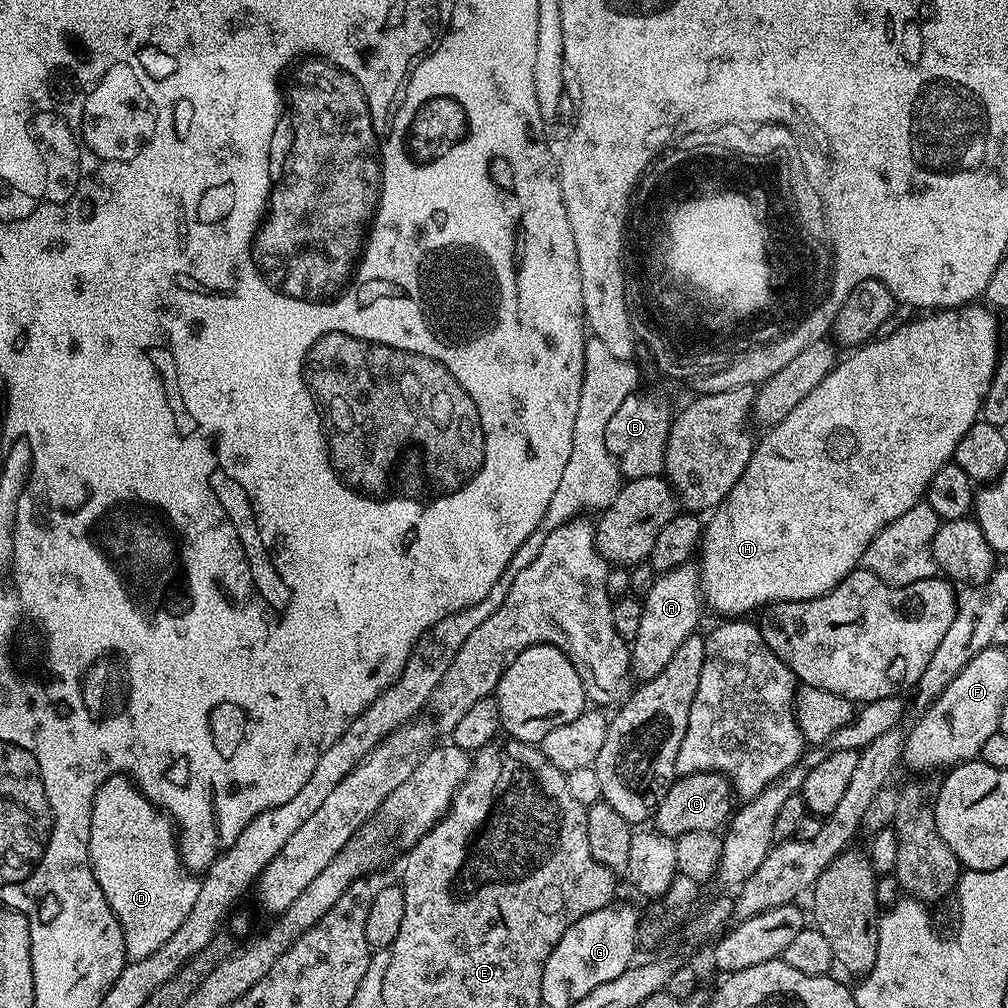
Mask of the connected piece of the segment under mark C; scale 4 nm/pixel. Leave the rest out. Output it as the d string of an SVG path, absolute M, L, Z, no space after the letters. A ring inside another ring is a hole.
M695 772L679 777L658 802L654 817L655 831L663 836L678 837L691 832L716 832L727 825L734 811L734 793L728 777L720 772Z

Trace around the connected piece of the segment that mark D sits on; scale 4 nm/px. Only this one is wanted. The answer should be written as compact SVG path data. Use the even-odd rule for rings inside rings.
M127 775L112 776L104 781L96 792L92 803L88 861L92 864L92 873L110 910L122 926L124 954L129 961L148 958L150 954L154 954L154 950L170 942L170 934L174 934L174 930L178 930L178 926L186 922L190 910L194 910L201 877L189 872L184 865L178 832L173 821L148 799Z

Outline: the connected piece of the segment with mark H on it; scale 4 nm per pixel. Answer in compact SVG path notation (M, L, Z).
M973 302L959 308L936 310L931 314L921 315L924 316L921 320L912 320L909 324L904 324L901 328L894 329L889 336L881 335L879 338L869 340L866 344L859 345L855 350L849 351L852 353L850 353L845 360L843 357L843 359L837 363L836 367L830 370L830 374L826 374L826 378L822 378L822 382L818 382L818 386L814 386L814 390L810 390L810 394L806 394L806 398L802 398L802 402L798 402L798 406L794 406L794 410L790 410L790 414L786 414L786 418L782 418L782 422L771 425L771 427L765 431L768 433L766 433L761 440L759 437L758 443L753 447L752 457L746 466L746 470L742 474L742 478L738 478L738 482L732 487L730 494L714 509L711 515L707 517L709 520L706 520L702 528L702 547L698 552L698 571L700 574L700 591L703 599L706 601L707 607L709 604L714 611L721 612L721 614L724 615L721 617L740 618L745 614L752 614L748 612L754 611L755 608L760 610L769 604L775 604L781 600L813 600L814 598L818 598L822 594L826 594L834 586L838 586L838 582L845 580L852 572L857 571L858 565L863 558L863 552L870 546L870 542L888 523L894 522L896 518L901 518L902 514L925 499L930 478L934 478L934 474L938 474L938 470L942 470L942 466L946 466L953 457L955 457L958 442L962 442L962 437L966 435L966 430L970 430L970 426L974 426L981 419L984 399L986 398L988 387L992 381L992 375L996 369L996 361L1000 358L1002 341L1000 341L1000 324L996 321L997 313L993 311L991 307L983 306L984 308L979 308L980 306L979 303Z

